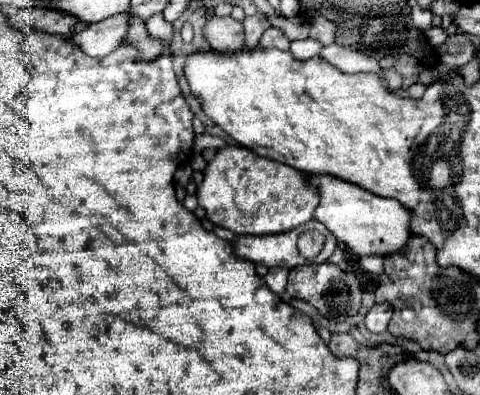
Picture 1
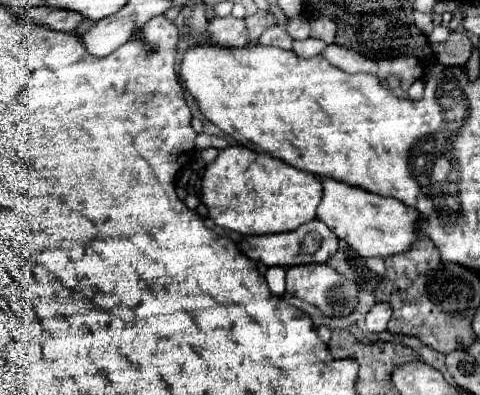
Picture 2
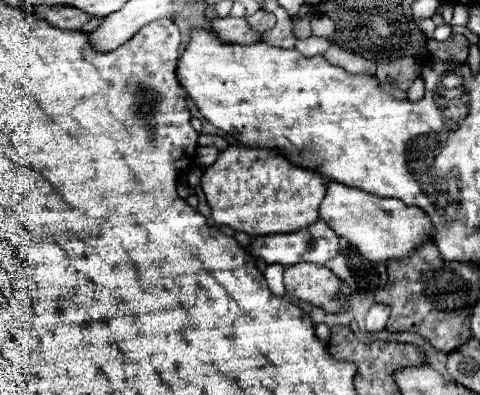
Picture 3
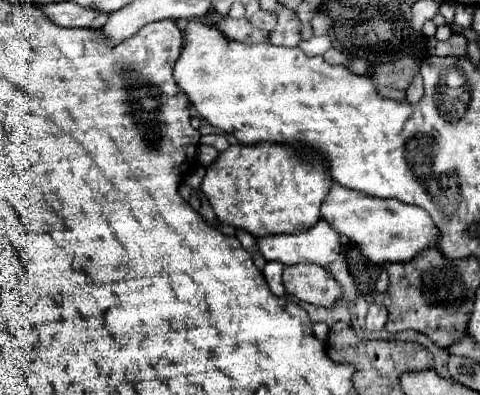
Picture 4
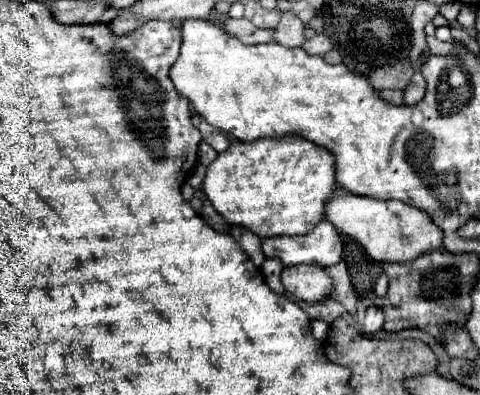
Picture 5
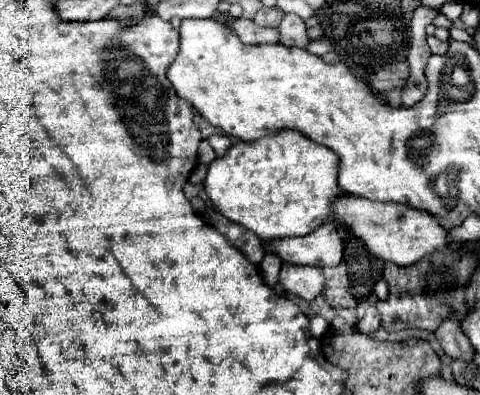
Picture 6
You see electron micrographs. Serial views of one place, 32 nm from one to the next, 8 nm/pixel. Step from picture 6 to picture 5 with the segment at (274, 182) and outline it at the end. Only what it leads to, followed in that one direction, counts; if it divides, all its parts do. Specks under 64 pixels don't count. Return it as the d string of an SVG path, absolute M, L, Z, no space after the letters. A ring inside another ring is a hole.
M294 134L262 138L256 142L234 142L208 166L202 188L216 212L222 214L228 224L242 226L260 238L302 236L312 232L312 228L316 228L316 224L326 218L326 202L336 190L334 164L336 158L330 150L324 150L314 142Z

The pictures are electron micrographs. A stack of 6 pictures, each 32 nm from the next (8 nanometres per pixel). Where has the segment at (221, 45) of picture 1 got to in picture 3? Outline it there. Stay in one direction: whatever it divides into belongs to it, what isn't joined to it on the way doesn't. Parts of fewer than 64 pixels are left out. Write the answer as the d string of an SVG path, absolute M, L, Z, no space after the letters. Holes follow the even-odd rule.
M216 18L210 24L210 30L214 30L224 42L234 44L254 44L262 40L262 34L254 32L246 18Z

